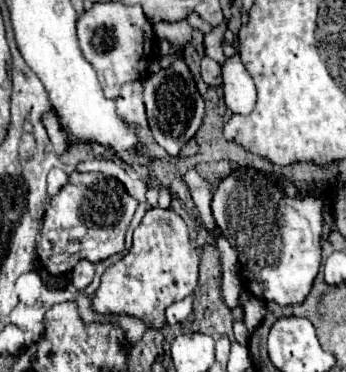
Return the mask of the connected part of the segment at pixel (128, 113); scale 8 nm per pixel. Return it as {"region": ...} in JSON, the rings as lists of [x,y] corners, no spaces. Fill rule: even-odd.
{"region":[[[145,78],[127,82],[117,96],[117,114],[121,114],[121,118],[125,118],[125,122],[133,126],[147,124],[145,108],[143,108],[143,82],[141,80]]]}

